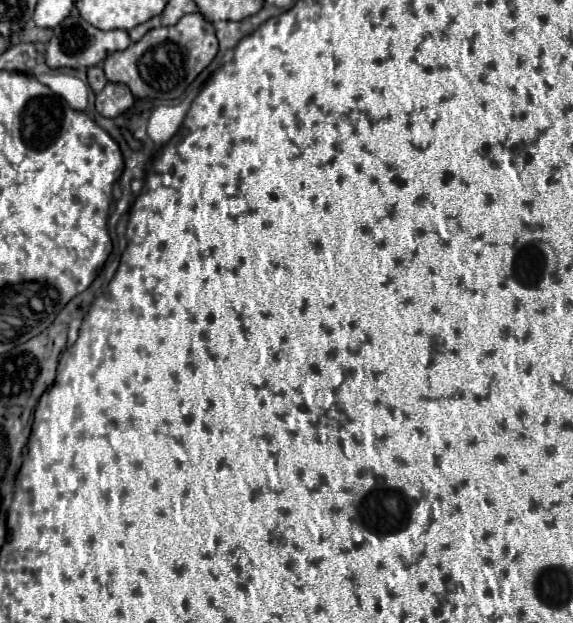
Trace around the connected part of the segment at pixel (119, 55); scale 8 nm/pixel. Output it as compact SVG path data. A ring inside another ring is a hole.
M200 12L186 14L176 26L152 28L144 38L128 50L114 52L104 60L104 74L110 82L126 84L136 98L174 100L184 94L192 80L214 60L218 54L218 40L214 26L202 18Z

